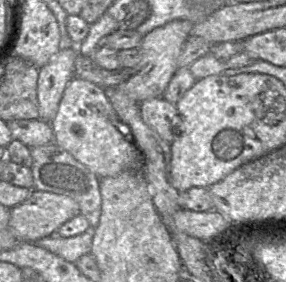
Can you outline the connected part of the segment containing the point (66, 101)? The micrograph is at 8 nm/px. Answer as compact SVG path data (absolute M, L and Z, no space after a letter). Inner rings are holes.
M73 77L64 90L57 114L50 125L54 132L54 142L98 178L141 170L143 166L142 154L129 128L119 119L105 89L97 84Z

